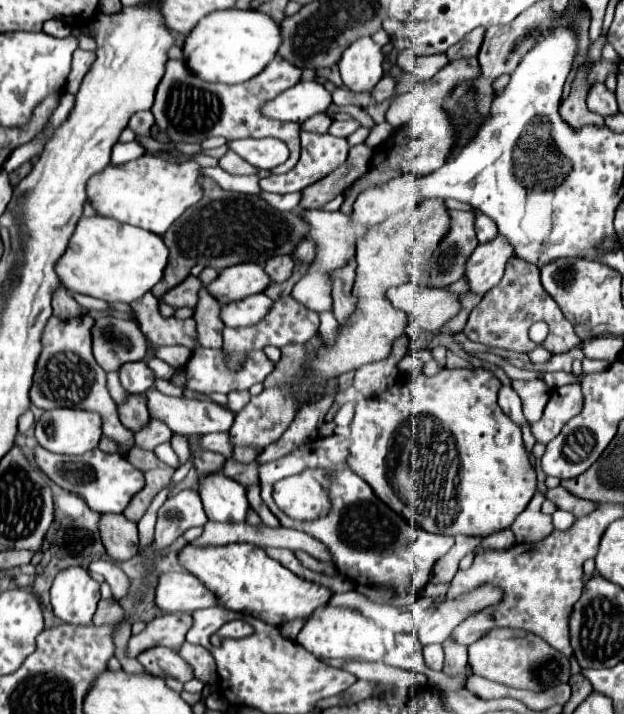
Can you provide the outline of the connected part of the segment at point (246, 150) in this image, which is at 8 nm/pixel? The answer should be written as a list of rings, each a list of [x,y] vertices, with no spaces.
[[[235,139],[229,149],[259,169],[273,169],[289,157],[287,145],[279,139]]]

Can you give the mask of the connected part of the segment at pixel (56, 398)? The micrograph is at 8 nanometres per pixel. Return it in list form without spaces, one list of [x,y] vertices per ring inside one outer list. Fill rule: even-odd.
[[[83,315],[69,321],[61,321],[51,317],[47,321],[47,329],[43,331],[43,349],[39,361],[35,365],[35,377],[31,385],[31,403],[39,409],[55,409],[55,407],[71,407],[97,411],[103,417],[103,435],[115,439],[119,445],[133,447],[133,433],[123,427],[117,415],[117,405],[107,391],[105,371],[99,369],[95,357],[91,355],[91,325],[93,317]]]

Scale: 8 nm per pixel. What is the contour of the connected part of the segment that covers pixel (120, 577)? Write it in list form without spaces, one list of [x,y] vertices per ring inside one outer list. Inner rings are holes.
[[[93,561],[93,563],[89,565],[89,569],[91,569],[93,573],[103,575],[103,579],[109,583],[109,587],[111,587],[111,591],[113,591],[113,597],[115,597],[117,601],[129,595],[131,581],[129,581],[129,577],[127,577],[115,563],[111,563],[111,561]]]

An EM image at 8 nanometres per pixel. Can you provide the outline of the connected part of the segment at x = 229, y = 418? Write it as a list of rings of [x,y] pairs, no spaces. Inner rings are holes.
[[[149,389],[143,393],[149,409],[149,417],[155,417],[163,421],[173,433],[177,435],[207,435],[207,433],[221,433],[229,431],[233,425],[233,413],[213,401],[201,401],[201,399],[185,399],[185,397],[167,397],[159,393],[157,389]]]

